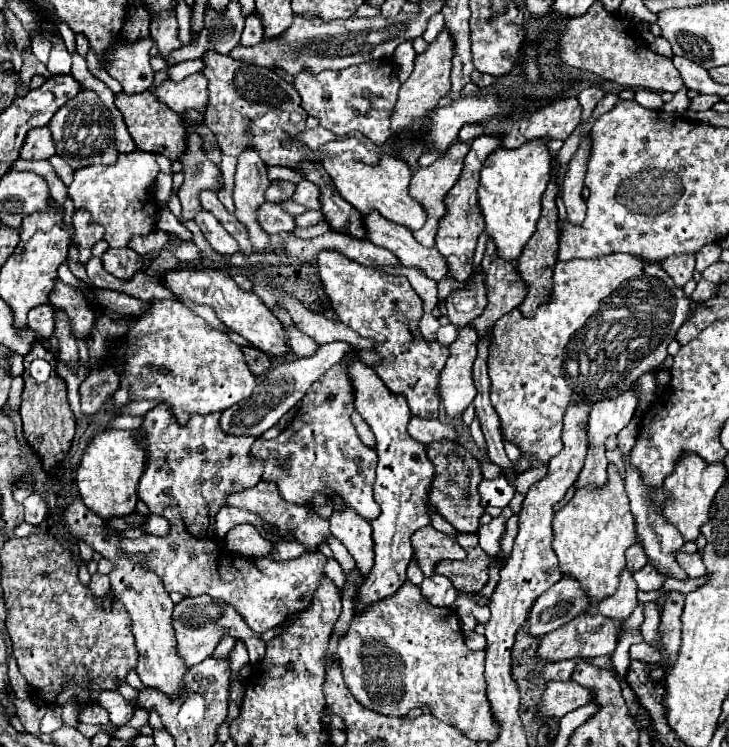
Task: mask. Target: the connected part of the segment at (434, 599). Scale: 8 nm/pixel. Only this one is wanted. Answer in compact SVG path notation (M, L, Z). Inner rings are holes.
M432 574L432 576L424 578L420 588L422 588L422 594L426 596L426 600L430 600L430 604L434 604L434 606L452 606L458 596L452 582L440 574Z

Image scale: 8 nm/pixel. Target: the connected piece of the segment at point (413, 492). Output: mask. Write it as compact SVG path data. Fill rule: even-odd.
M358 350L346 352L346 356L340 360L342 364L346 364L346 374L352 382L354 388L354 406L356 410L362 414L362 418L368 422L368 426L372 428L374 436L376 436L376 452L378 452L378 470L376 470L376 482L374 482L374 498L380 504L382 512L376 520L372 520L372 538L374 538L374 568L370 570L370 574L366 576L366 584L362 584L360 588L360 602L358 608L364 608L366 604L372 604L374 600L382 600L386 596L390 596L390 592L396 592L396 588L400 588L400 584L406 580L406 566L412 560L412 544L410 544L410 536L430 524L430 512L426 508L426 484L430 484L430 476L434 474L434 466L430 464L430 460L426 458L426 446L416 442L408 430L406 424L410 420L410 410L406 404L404 396L396 396L394 392L390 392L386 388L386 384L376 376L376 372L372 368L366 368L366 364L362 360L356 358Z

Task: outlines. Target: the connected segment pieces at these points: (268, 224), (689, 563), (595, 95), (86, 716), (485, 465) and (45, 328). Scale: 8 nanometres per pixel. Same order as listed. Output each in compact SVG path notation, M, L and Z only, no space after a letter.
M264 202L258 206L258 222L266 230L266 234L282 234L282 232L292 232L294 230L294 218L286 214L278 204Z
M680 552L676 560L678 560L680 568L682 568L682 570L684 570L690 578L700 578L700 576L706 576L706 566L704 566L704 562L702 562L702 554L700 554L700 552L696 552L694 556Z
M596 86L586 88L586 90L582 90L582 92L578 94L578 102L580 102L580 106L582 106L582 122L588 122L588 120L592 118L594 106L596 106L596 102L598 102L604 94L606 94L606 92L604 92L602 88L596 88Z
M88 704L82 712L80 712L80 722L84 724L106 724L108 722L108 712L98 706L98 704Z
M484 460L484 462L482 462L482 476L484 476L486 480L494 480L494 478L504 476L504 470L502 470L498 464L494 464L494 462L490 462L490 460Z
M50 304L34 306L28 312L28 328L44 338L50 338L54 334L54 310Z

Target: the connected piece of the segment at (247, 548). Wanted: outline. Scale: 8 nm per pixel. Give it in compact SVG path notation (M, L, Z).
M238 524L226 534L226 548L234 554L240 556L252 556L252 558L262 558L268 556L274 548L272 542L264 540L256 526L252 524Z

